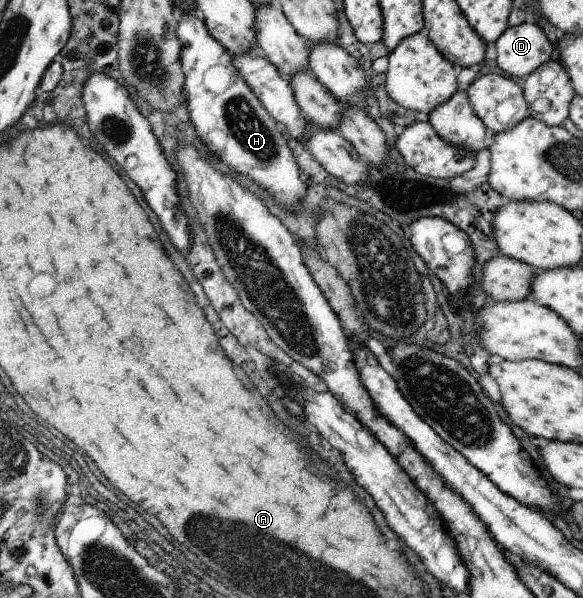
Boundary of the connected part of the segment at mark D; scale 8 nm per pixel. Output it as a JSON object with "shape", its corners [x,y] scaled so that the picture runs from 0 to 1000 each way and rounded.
{"shape":[[[907,33],[871,43],[846,74],[840,90],[870,127],[897,130],[952,95],[952,75],[921,38]]]}

